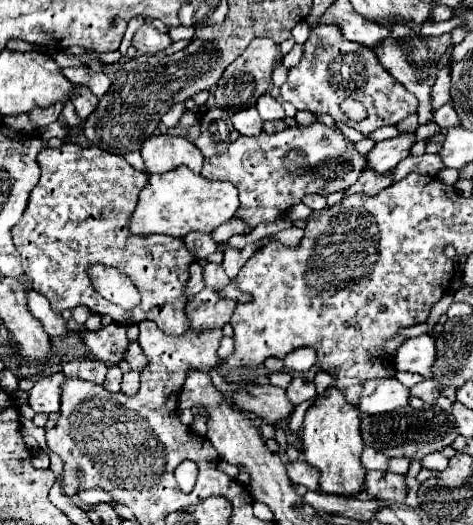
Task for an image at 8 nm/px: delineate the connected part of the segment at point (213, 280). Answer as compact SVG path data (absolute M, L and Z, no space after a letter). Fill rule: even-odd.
M207 263L203 267L203 279L205 279L205 287L211 287L215 291L221 291L223 287L229 285L229 277L225 275L223 267L217 265L217 263Z

